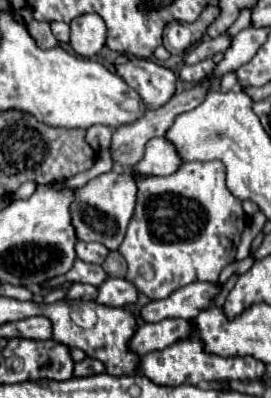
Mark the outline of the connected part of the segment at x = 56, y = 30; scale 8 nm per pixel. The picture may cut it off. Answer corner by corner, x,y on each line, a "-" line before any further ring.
51,22
51,30
59,42
69,42
69,24
65,22

